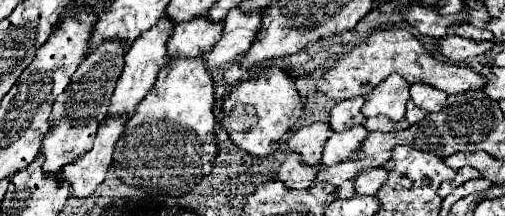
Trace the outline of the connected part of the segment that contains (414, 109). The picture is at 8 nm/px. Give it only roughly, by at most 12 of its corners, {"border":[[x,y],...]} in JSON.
{"border":[[410,99],[407,102],[405,118],[410,125],[426,116]]}

